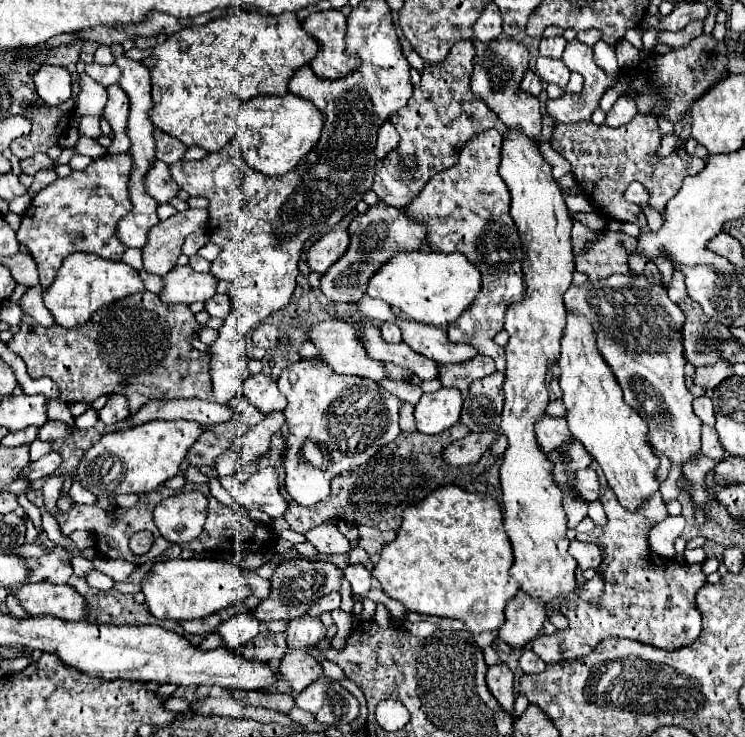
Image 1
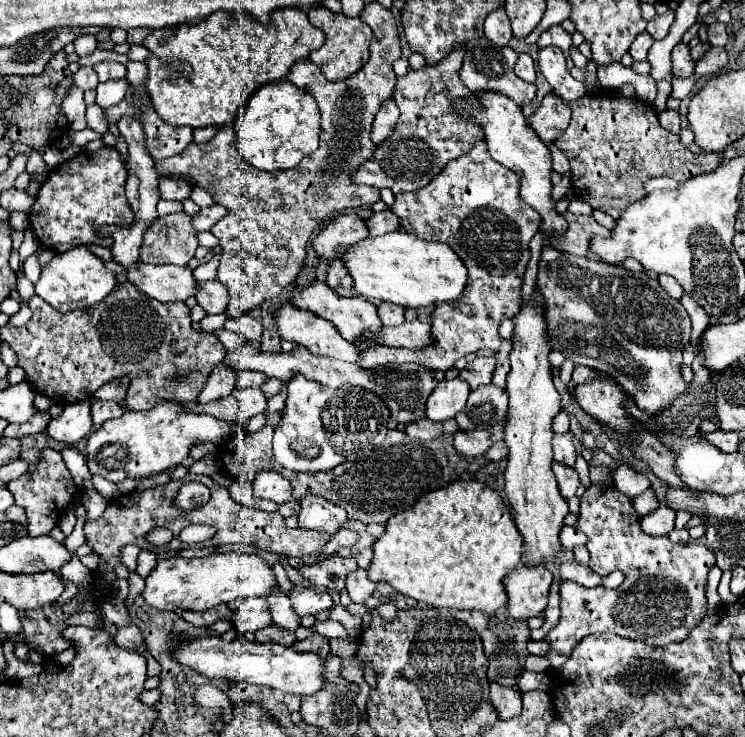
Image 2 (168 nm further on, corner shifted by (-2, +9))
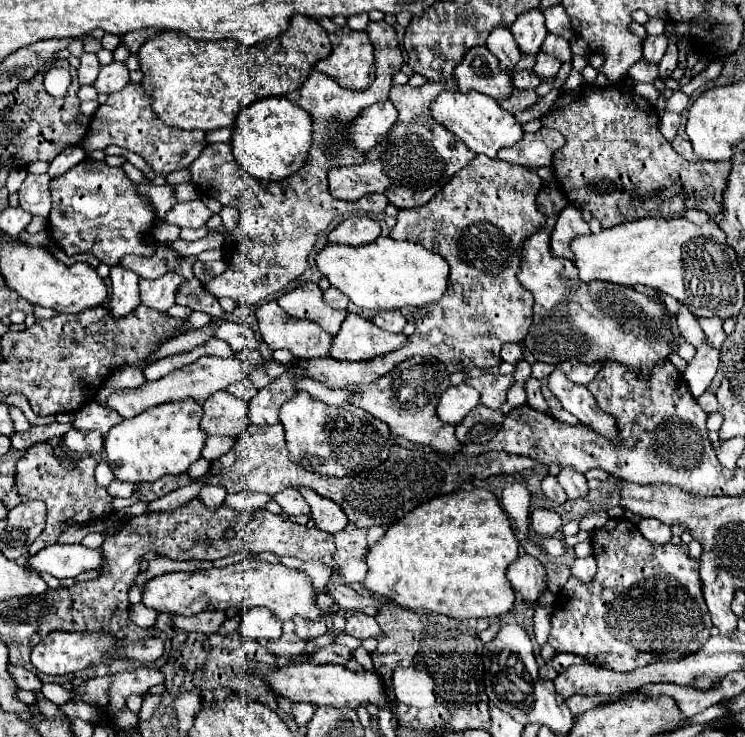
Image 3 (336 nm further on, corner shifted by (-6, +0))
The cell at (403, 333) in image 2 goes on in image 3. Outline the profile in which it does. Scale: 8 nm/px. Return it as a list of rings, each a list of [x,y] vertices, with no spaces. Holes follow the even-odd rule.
[[[347,313],[337,335],[333,335],[329,357],[339,361],[365,361],[403,347],[403,333],[387,333],[357,313]]]

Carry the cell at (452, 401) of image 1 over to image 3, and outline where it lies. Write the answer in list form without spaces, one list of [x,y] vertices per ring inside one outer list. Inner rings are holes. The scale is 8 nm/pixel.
[[[461,383],[461,385],[451,385],[439,399],[437,405],[437,417],[445,423],[457,425],[473,407],[479,403],[479,391],[475,391],[471,385]]]

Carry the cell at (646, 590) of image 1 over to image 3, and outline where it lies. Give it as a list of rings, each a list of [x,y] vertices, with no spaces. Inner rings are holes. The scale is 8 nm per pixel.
[[[609,519],[607,525],[603,525],[601,529],[593,531],[593,555],[597,559],[597,573],[589,583],[583,583],[579,579],[569,577],[569,581],[561,587],[561,591],[557,593],[557,599],[553,603],[553,611],[551,611],[551,633],[549,633],[549,645],[557,651],[557,653],[573,653],[573,655],[581,655],[587,657],[591,661],[599,661],[607,667],[611,667],[613,671],[633,671],[635,667],[641,665],[649,665],[655,663],[659,659],[677,659],[681,657],[681,647],[685,647],[685,653],[695,651],[699,645],[703,645],[709,639],[709,631],[711,631],[711,615],[707,611],[705,599],[703,599],[703,591],[697,585],[697,561],[687,557],[687,551],[681,545],[673,545],[673,543],[663,543],[663,545],[655,545],[651,541],[647,541],[637,527],[631,521],[625,519]]]

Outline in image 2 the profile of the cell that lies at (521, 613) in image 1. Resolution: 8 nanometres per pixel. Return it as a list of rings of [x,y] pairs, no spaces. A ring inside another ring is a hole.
[[[521,564],[505,578],[509,616],[513,620],[529,620],[533,616],[541,616],[547,606],[551,584],[553,574],[545,566],[529,568]]]

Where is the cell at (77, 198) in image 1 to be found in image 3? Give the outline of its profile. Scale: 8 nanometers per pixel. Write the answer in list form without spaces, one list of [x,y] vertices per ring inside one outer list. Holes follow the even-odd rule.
[[[85,159],[67,173],[51,179],[51,201],[53,209],[49,215],[49,233],[51,239],[67,253],[95,253],[97,259],[109,267],[117,265],[123,255],[141,255],[151,257],[155,253],[155,243],[151,237],[151,229],[155,227],[155,211],[151,203],[137,195],[137,185],[125,175],[121,167],[109,167],[105,161],[93,161]]]

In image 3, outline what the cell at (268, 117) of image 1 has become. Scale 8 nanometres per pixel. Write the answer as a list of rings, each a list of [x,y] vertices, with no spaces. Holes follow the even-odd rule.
[[[267,97],[247,105],[233,127],[231,147],[237,163],[255,179],[281,181],[299,171],[311,147],[311,119],[287,97]]]

